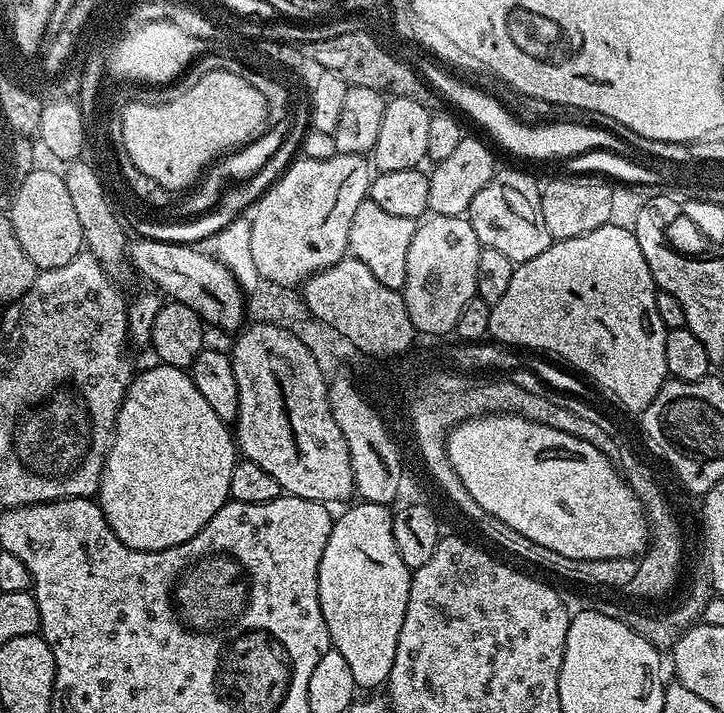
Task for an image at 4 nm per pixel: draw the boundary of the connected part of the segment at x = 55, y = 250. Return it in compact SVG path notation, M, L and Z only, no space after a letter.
M40 167L29 170L19 187L15 189L16 197L12 200L12 208L10 207L10 219L14 226L14 234L18 238L18 246L26 250L26 258L34 262L36 269L47 270L66 266L66 262L73 260L82 251L86 241L82 222L78 222L78 214L74 211L74 202L70 199L70 190L66 190L63 175L59 171L51 172L48 168Z

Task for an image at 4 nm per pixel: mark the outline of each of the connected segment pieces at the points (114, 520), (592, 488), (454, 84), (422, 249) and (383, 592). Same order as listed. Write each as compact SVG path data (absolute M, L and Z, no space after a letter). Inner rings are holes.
M169 364L153 365L133 379L124 396L98 493L98 503L110 530L126 546L143 552L178 546L205 528L222 505L229 503L230 474L238 459L238 445L229 425L214 414L191 375Z
M481 414L457 424L448 434L446 449L450 466L454 468L458 478L462 480L462 485L469 491L470 498L474 498L486 514L490 514L494 518L500 518L502 522L506 522L506 526L518 530L520 534L530 538L533 542L538 542L538 545L552 550L554 554L565 555L566 558L574 558L575 560L613 560L614 558L626 558L627 556L636 558L644 552L648 545L647 518L634 490L631 489L631 486L627 484L618 471L617 465L611 459L610 461L607 460L609 457L606 453L595 448L589 440L583 440L581 436L575 436L572 432L563 432L553 428L550 424L539 424L521 416Z
M427 58L418 66L421 77L436 91L448 98L466 118L472 118L484 128L499 144L516 156L530 160L552 160L565 158L571 160L582 153L591 152L591 146L598 151L612 152L622 157L630 158L632 149L629 144L614 137L609 131L595 130L594 127L578 126L570 123L532 124L517 119L512 112L506 110L504 104L492 95L482 91L481 87L472 86L452 78L447 69L440 67L433 59ZM438 67L440 68L438 68ZM448 72L448 73L447 73ZM467 115L467 116L466 116Z
M432 214L417 223L410 250L406 250L406 282L402 289L410 322L417 333L444 336L455 329L462 306L476 295L481 247L474 226L464 216Z
M356 502L353 508L346 509L341 516L337 515L332 529L330 530L330 538L326 542L326 550L322 550L322 562L318 566L318 598L322 606L322 618L326 618L326 630L332 639L331 647L338 654L342 654L342 658L346 658L346 662L354 674L354 682L356 683L357 689L360 690L364 690L364 688L376 690L379 684L380 687L387 685L388 675L394 666L394 654L398 650L398 634L402 634L402 622L406 618L406 602L410 598L412 572L406 566L406 562L402 562L402 557L398 555L398 546L394 546L392 513L393 509L386 504L365 504L363 502Z

